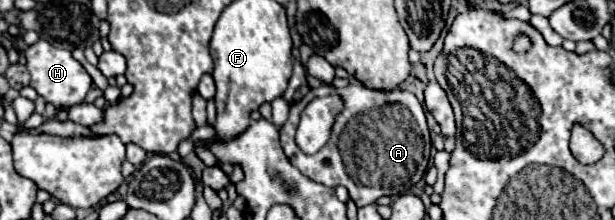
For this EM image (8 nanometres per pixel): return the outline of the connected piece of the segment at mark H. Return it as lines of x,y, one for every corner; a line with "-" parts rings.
39,39
35,45
27,47
23,51
25,59
27,59
27,69
31,73
31,87
49,103
53,103
55,107
63,107
63,105
77,105
83,101
83,97
87,95
87,91
91,89
93,79
89,77
89,73
81,67
81,63
77,63
69,51
65,49
57,49
53,45
49,45
47,41

